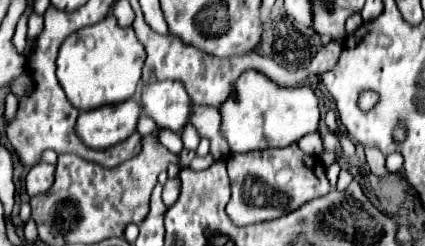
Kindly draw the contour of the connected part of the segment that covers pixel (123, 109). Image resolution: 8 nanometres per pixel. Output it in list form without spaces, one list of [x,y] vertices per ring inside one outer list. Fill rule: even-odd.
[[[132,96],[124,104],[96,108],[96,112],[80,112],[76,132],[90,148],[110,148],[136,132],[140,114],[142,104],[136,96]]]

